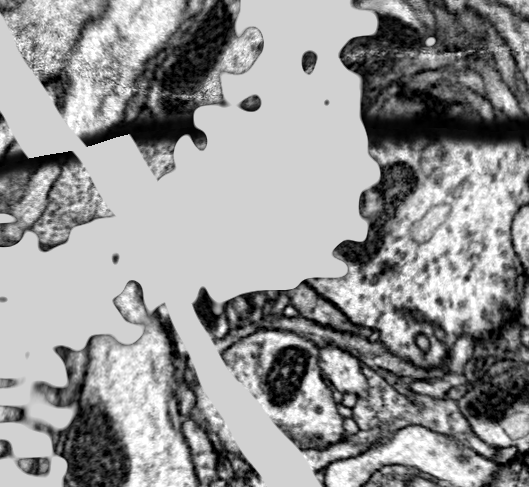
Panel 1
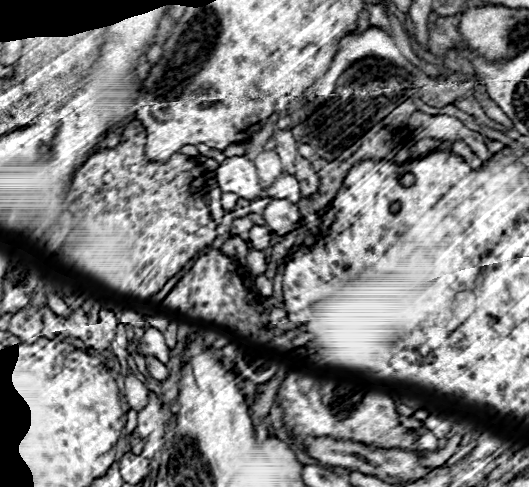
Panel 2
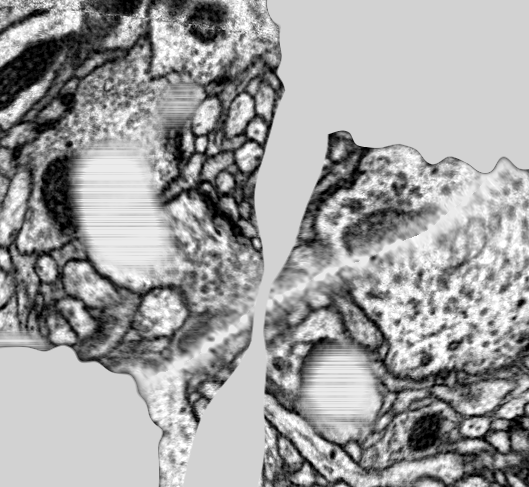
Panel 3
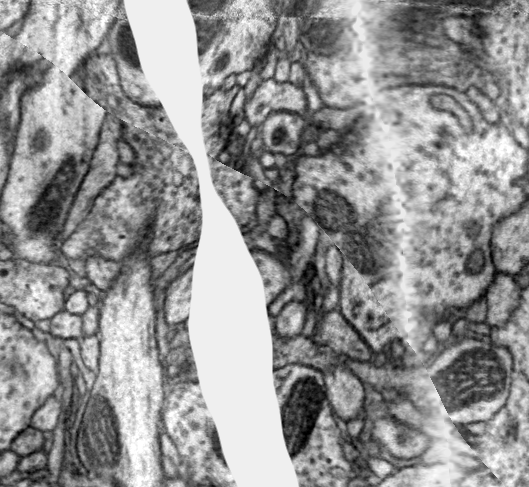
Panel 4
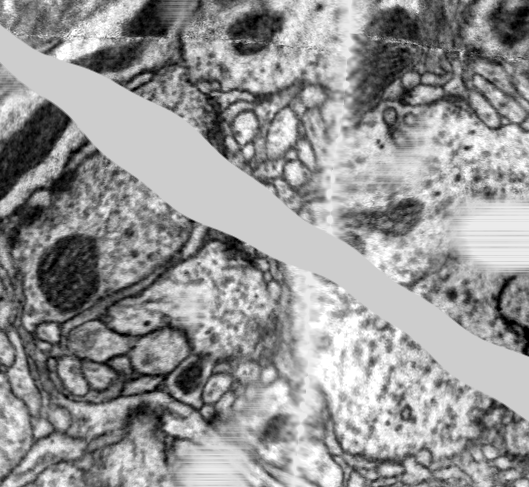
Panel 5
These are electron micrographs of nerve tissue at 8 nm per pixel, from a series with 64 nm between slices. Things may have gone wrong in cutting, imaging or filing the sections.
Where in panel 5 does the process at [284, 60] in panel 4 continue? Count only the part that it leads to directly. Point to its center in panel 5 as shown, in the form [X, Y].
[283, 133]

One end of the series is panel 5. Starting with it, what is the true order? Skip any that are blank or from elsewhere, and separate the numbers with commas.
5, 3, 2, 1, 4

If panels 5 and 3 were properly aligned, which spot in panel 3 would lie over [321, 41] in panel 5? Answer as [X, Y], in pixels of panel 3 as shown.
[268, 28]

